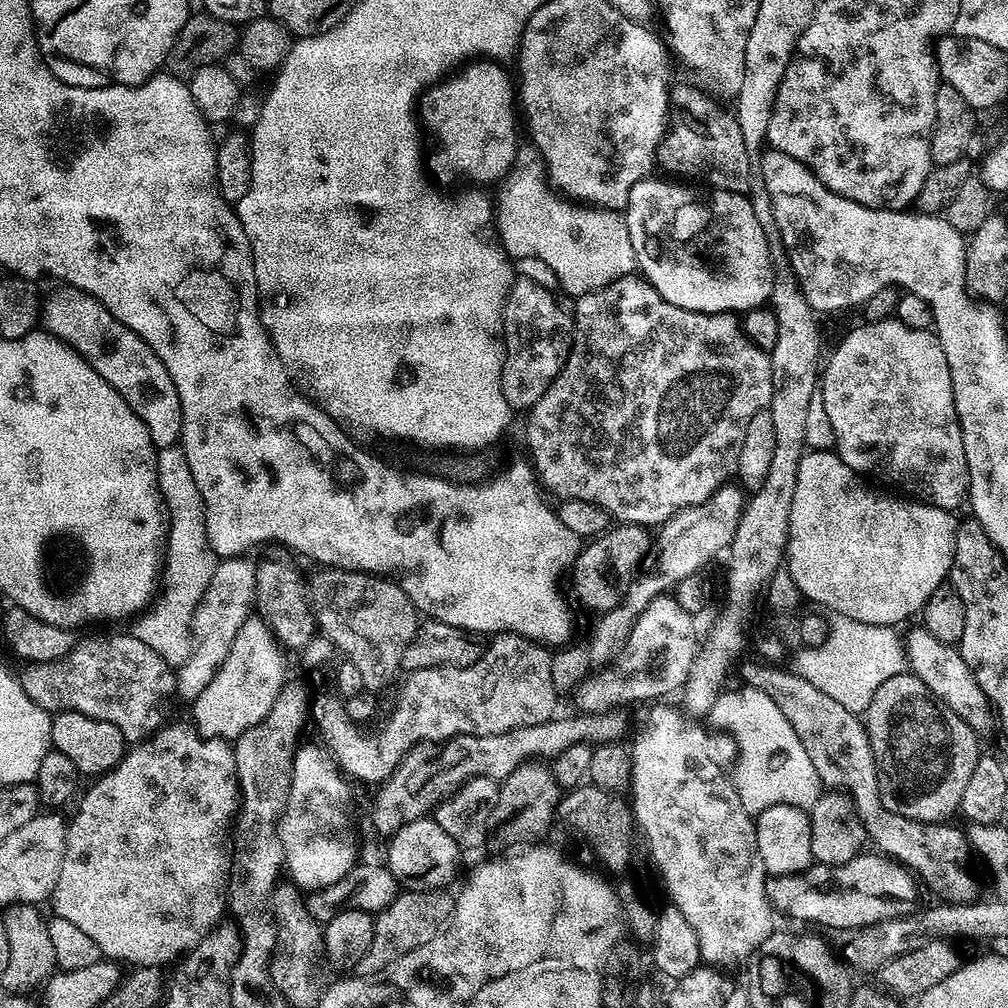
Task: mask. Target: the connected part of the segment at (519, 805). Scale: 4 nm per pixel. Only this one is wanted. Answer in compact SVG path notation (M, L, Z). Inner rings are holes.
M529 762L518 766L500 784L498 806L494 806L493 821L496 825L494 836L504 844L512 846L532 846L552 828L552 815L557 815L562 799L560 783L554 778L551 767L544 762Z

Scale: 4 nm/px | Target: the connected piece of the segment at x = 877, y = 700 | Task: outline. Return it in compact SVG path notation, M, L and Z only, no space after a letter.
M907 670L882 683L874 691L873 700L866 711L866 727L878 774L878 794L886 810L924 824L938 824L960 812L962 793L966 791L970 773L982 754L982 748L976 741L979 740L978 733L958 718L954 710L941 704L918 677Z

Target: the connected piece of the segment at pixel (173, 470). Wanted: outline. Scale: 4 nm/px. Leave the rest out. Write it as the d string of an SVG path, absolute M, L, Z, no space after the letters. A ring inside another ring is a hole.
M173 446L157 451L156 477L158 495L164 500L166 509L168 533L168 547L162 566L162 587L158 592L160 602L151 607L145 620L130 628L130 634L146 642L151 650L160 654L171 666L179 666L188 657L193 643L192 615L198 602L202 602L202 594L206 594L206 586L210 586L210 578L214 578L218 557L208 541L202 494L198 494L198 486L194 483L194 474L190 474L190 462L186 462L183 448Z

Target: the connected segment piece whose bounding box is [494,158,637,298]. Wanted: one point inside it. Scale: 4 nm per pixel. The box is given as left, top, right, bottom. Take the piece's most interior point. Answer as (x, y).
(588, 247)

